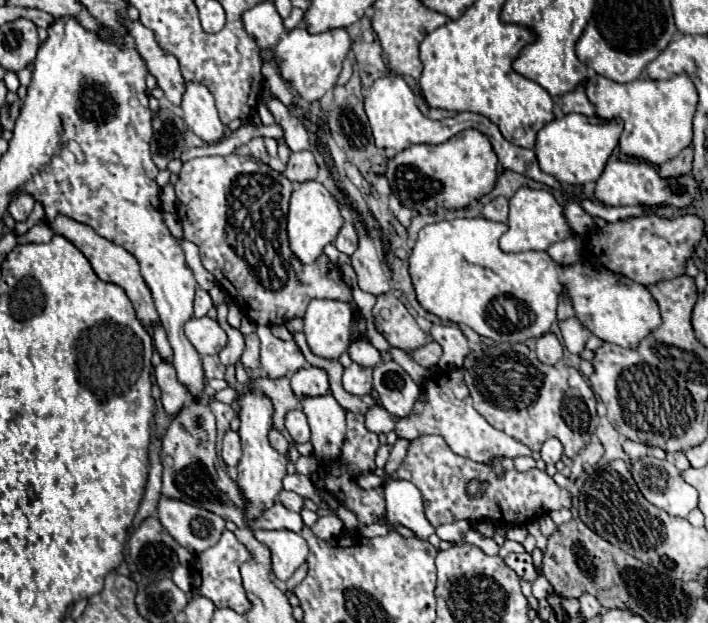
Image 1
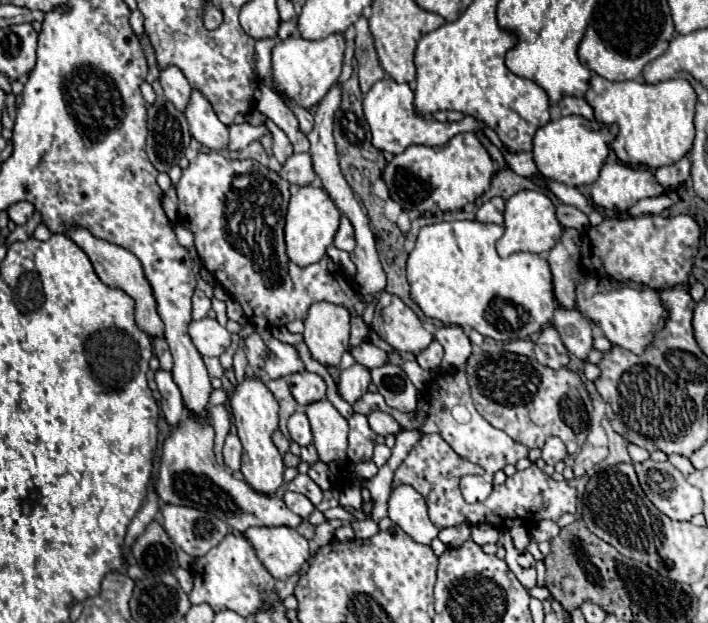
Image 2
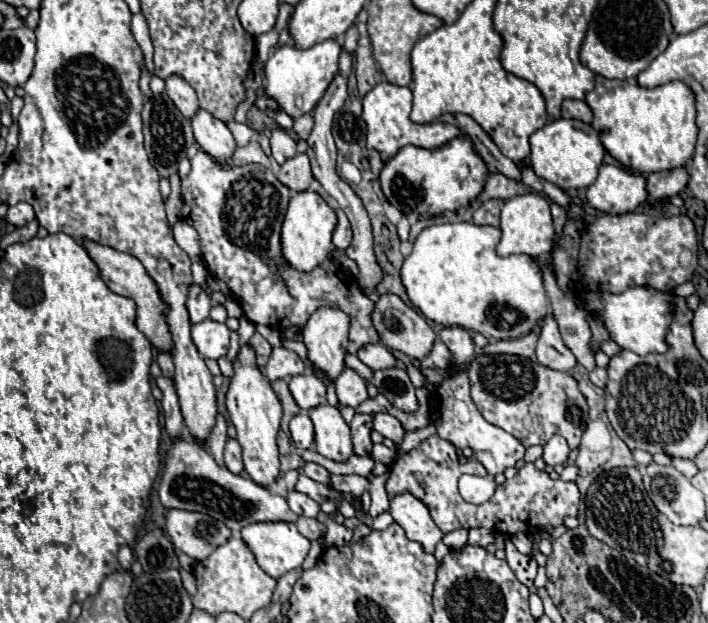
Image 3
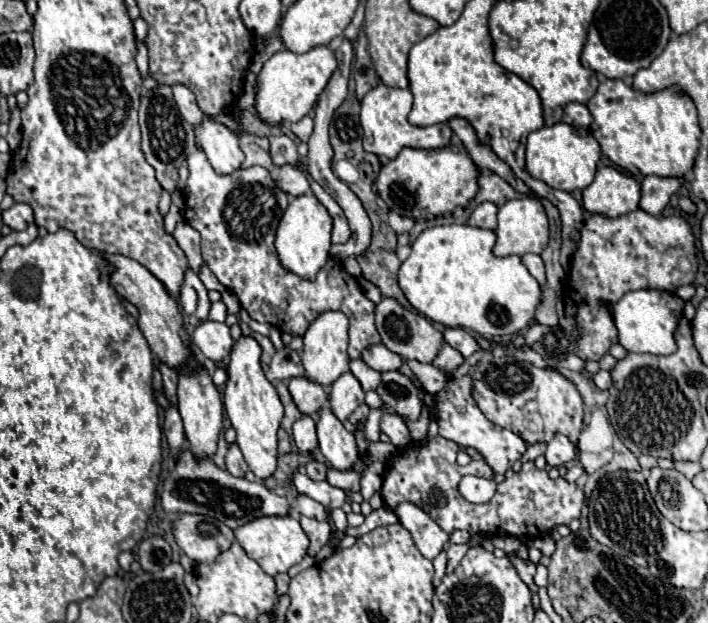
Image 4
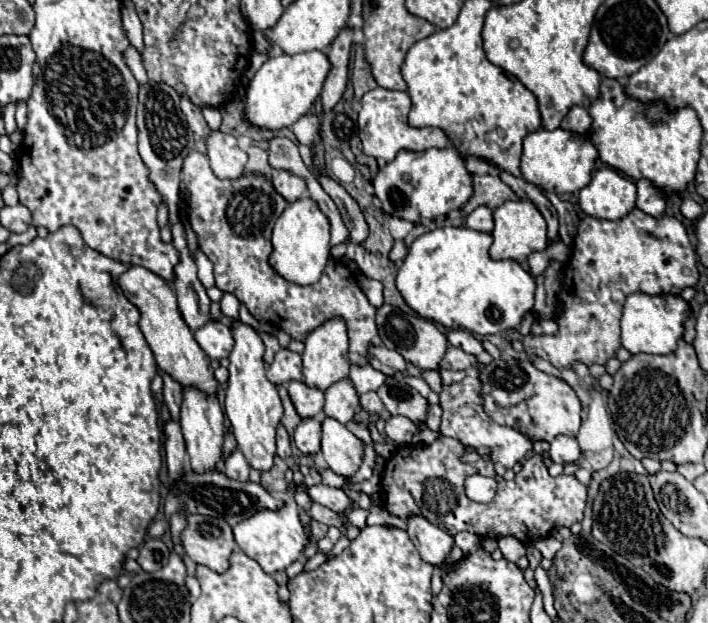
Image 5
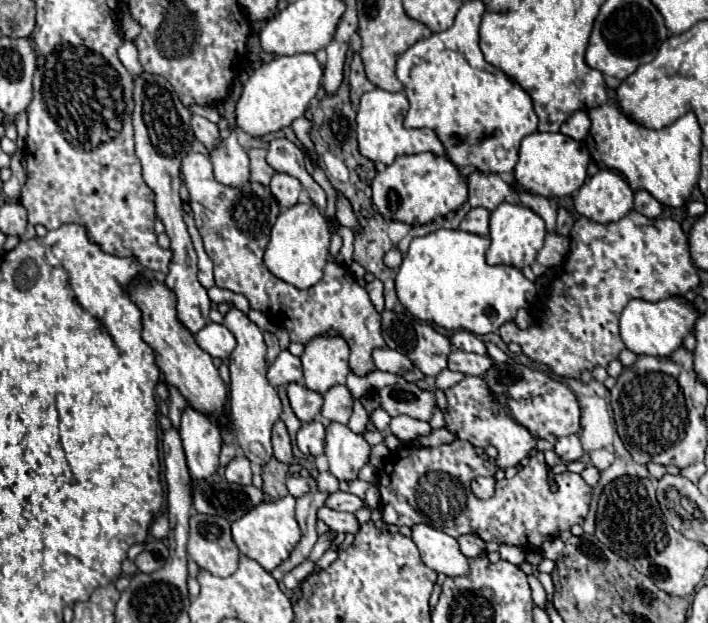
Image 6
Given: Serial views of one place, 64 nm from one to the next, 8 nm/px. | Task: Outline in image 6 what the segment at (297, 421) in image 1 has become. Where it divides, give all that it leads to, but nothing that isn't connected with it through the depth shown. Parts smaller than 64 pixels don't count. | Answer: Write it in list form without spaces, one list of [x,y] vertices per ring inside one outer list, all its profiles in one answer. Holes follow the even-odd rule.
[[[320,420],[302,424],[296,444],[304,456],[320,456],[324,452],[324,424]]]

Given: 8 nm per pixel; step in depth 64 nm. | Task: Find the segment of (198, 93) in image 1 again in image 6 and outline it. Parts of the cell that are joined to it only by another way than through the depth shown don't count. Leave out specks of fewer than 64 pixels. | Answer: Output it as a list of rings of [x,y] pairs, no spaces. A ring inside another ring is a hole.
[[[234,132],[210,152],[210,160],[214,164],[214,178],[220,184],[238,188],[240,184],[246,184],[250,180],[248,154],[240,148]]]

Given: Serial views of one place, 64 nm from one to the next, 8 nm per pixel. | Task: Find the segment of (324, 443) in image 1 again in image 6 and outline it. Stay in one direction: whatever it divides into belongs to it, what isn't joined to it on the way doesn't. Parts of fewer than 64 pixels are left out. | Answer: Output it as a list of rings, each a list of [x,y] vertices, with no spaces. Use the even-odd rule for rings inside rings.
[[[330,424],[326,428],[326,458],[330,462],[330,472],[342,482],[358,478],[360,468],[368,462],[370,448],[372,446],[362,434],[354,434],[344,424]]]

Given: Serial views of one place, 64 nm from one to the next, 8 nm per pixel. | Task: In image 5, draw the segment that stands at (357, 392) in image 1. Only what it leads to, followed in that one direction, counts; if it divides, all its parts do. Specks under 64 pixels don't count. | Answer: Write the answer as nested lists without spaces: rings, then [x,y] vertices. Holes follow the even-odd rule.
[[[340,380],[336,384],[332,384],[326,392],[326,404],[324,404],[324,414],[346,424],[354,418],[356,410],[360,408],[360,400],[358,394],[352,386],[350,380]]]

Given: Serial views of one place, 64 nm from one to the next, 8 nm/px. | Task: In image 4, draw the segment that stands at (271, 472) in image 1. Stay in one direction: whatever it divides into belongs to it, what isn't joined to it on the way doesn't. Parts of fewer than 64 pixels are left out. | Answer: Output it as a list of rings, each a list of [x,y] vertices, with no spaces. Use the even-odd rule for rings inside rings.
[[[240,336],[232,348],[230,364],[228,364],[228,382],[224,392],[224,408],[236,430],[236,444],[240,446],[248,468],[256,474],[256,478],[264,480],[276,470],[276,432],[280,428],[284,408],[278,398],[276,388],[266,380],[262,364],[260,364],[262,348],[252,336]]]

